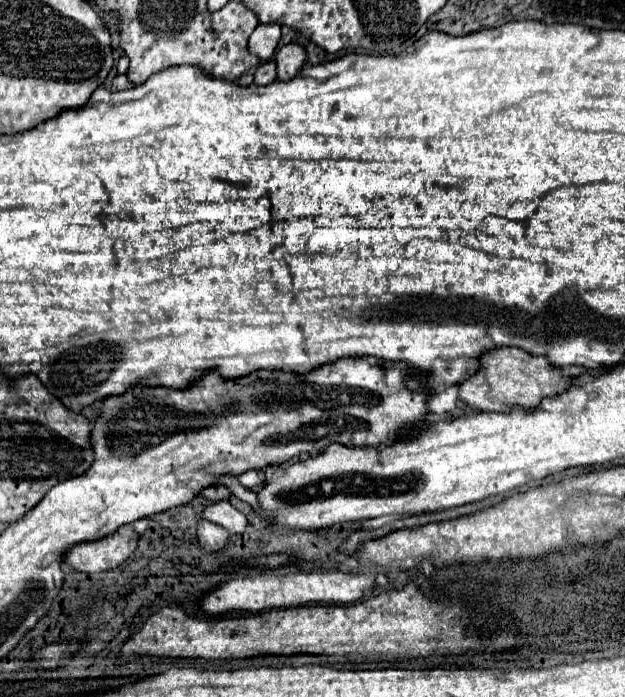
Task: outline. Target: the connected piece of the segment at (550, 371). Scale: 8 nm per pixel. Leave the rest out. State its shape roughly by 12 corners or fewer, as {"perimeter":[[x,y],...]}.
{"perimeter":[[517,348],[485,350],[457,386],[475,410],[535,408],[571,386]]}

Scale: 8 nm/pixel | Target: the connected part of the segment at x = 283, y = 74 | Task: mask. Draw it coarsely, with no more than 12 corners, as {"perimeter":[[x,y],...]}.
{"perimeter":[[299,44],[277,50],[277,78],[291,80],[305,62]]}

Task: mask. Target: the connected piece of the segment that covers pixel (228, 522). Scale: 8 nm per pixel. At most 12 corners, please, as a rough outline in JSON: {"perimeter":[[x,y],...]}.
{"perimeter":[[225,500],[205,506],[203,518],[241,534],[245,514]]}

